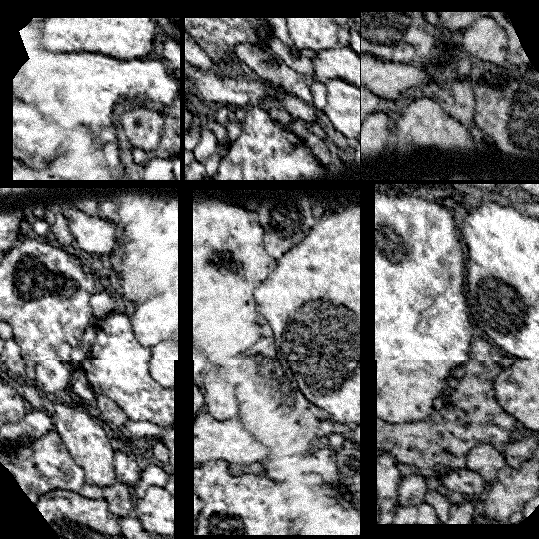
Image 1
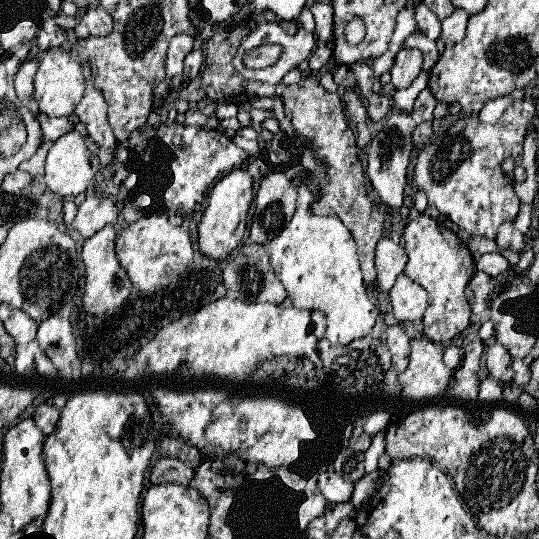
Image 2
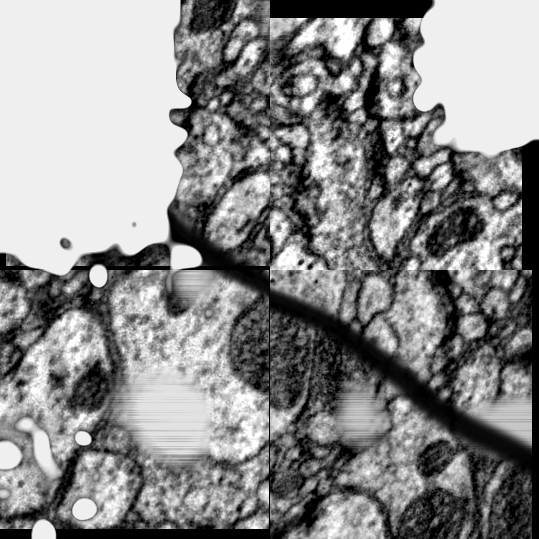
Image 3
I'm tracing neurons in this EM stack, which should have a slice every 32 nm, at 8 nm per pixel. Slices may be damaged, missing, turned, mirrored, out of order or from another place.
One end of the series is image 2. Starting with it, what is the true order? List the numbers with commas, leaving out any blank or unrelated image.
2, 3, 1

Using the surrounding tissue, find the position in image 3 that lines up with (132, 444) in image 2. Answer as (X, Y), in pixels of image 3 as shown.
(83, 402)

